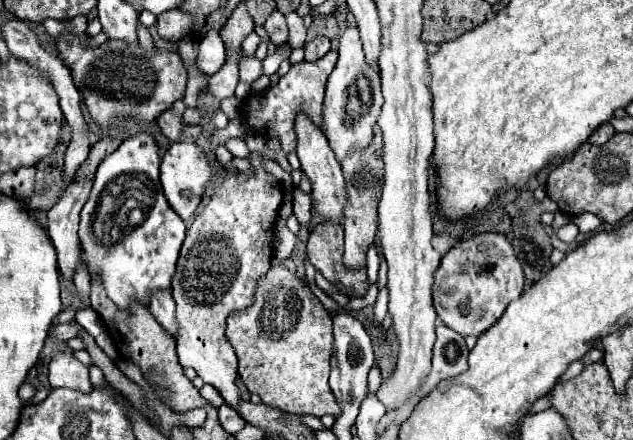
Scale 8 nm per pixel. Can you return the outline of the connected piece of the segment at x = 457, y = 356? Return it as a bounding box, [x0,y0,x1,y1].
[416,324,468,398]

